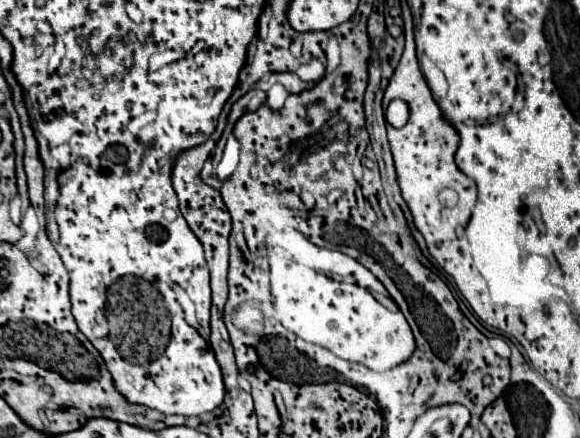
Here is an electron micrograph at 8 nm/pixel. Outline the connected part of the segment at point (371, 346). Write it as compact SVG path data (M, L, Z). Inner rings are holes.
M295 230L269 236L267 254L275 318L305 342L319 344L339 358L365 364L375 372L395 368L415 352L415 338L405 316L391 300L379 302L379 296L389 296L389 292L357 260L313 246Z

